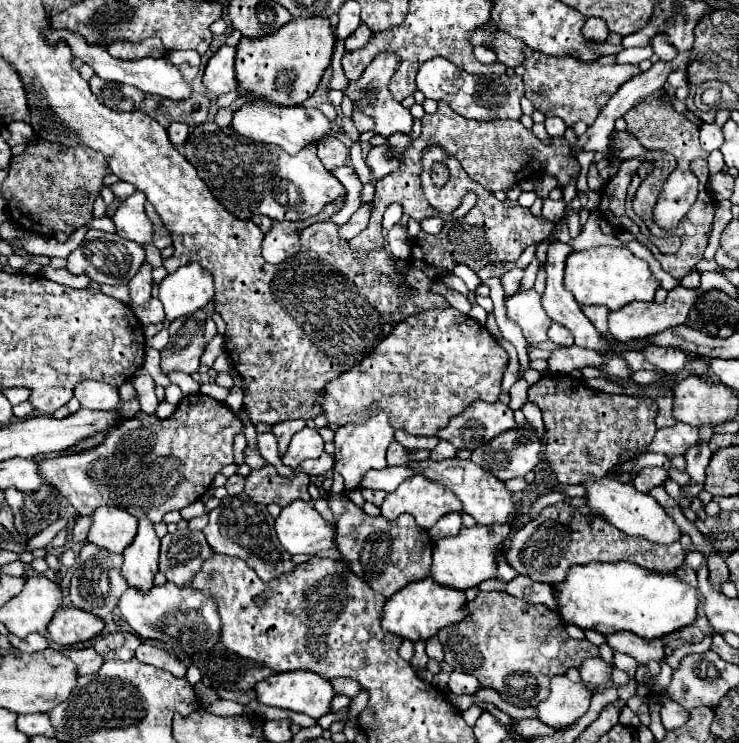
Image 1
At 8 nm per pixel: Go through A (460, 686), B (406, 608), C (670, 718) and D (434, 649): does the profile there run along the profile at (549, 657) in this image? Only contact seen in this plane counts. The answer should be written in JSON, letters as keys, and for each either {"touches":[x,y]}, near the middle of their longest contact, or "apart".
{"A":{"touches":[471,674]},"B":{"touches":[455,623]},"C":"apart","D":{"touches":[442,645]}}

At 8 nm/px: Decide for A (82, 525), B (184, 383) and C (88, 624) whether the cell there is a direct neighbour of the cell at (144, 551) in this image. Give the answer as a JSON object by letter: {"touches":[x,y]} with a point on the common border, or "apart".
{"A":"apart","B":"apart","C":"apart"}

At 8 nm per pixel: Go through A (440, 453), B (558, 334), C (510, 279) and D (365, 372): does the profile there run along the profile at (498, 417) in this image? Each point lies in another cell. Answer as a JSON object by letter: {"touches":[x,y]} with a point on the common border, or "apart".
{"A":{"touches":[449,442]},"B":"apart","C":"apart","D":{"touches":[463,409]}}

